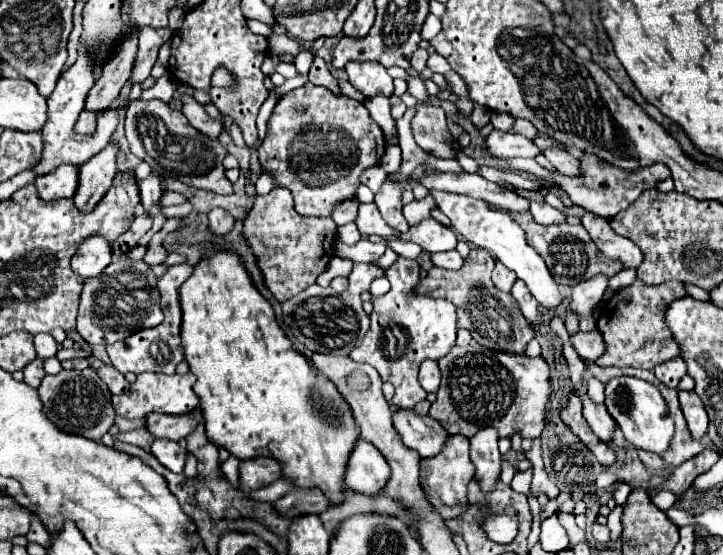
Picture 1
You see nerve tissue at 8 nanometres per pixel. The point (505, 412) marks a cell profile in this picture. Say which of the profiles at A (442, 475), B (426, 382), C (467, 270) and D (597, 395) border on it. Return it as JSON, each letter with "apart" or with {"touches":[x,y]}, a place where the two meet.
{"A":{"touches":[459,433]},"B":{"touches":[440,376]},"C":{"touches":[498,351]},"D":"apart"}

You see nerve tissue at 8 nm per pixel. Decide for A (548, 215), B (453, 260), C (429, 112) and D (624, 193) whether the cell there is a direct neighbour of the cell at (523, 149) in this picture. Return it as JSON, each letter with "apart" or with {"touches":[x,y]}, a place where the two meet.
{"A":"apart","B":"apart","C":"apart","D":{"touches":[520,158]}}

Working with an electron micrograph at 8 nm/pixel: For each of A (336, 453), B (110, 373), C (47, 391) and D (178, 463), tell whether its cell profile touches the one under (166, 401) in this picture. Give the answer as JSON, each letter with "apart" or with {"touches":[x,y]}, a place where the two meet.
{"A":{"touches":[193,388]},"B":{"touches":[123,392]},"C":{"touches":[112,405]},"D":"apart"}

